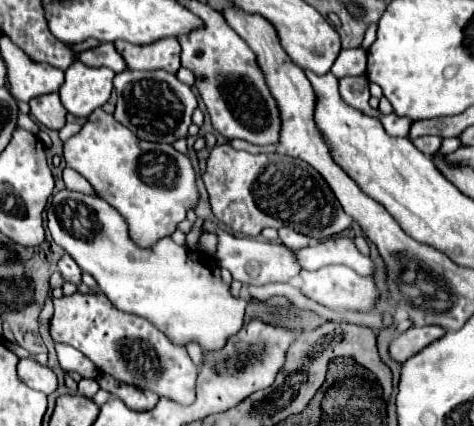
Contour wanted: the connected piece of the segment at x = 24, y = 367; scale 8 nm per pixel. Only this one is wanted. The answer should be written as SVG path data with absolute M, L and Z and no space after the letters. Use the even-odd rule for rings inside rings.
M31 357L19 361L17 373L19 373L19 379L27 387L31 387L35 391L41 391L45 395L51 395L57 389L57 375L53 373L53 369L47 367L47 365L39 365Z

